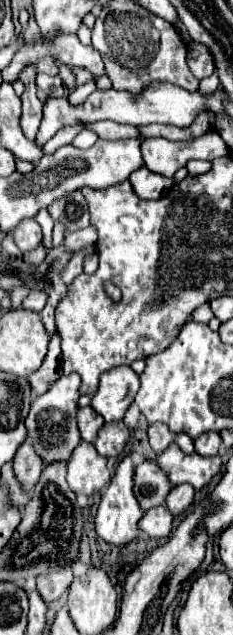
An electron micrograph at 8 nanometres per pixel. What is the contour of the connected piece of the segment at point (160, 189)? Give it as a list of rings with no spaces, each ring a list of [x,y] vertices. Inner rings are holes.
[[[142,166],[142,170],[134,170],[134,174],[130,174],[128,180],[134,192],[140,198],[148,198],[148,200],[162,198],[170,190],[170,186],[174,186],[174,178],[162,178],[160,174],[150,172],[146,166]]]

